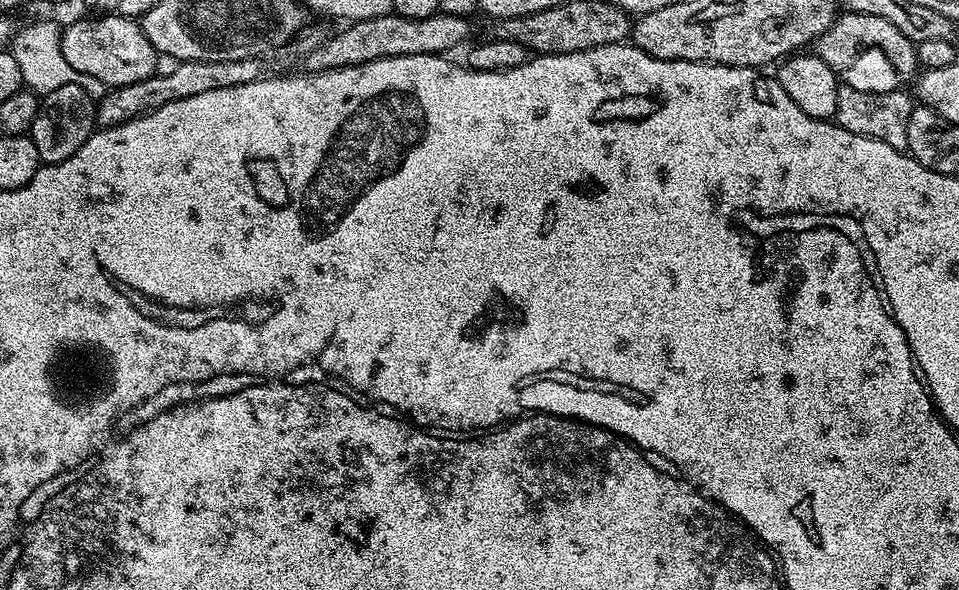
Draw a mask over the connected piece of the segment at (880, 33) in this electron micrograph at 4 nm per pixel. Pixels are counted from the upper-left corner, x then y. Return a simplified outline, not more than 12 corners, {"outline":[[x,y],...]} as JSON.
{"outline":[[845,11],[814,41],[841,85],[894,92],[916,45],[874,14]]}

